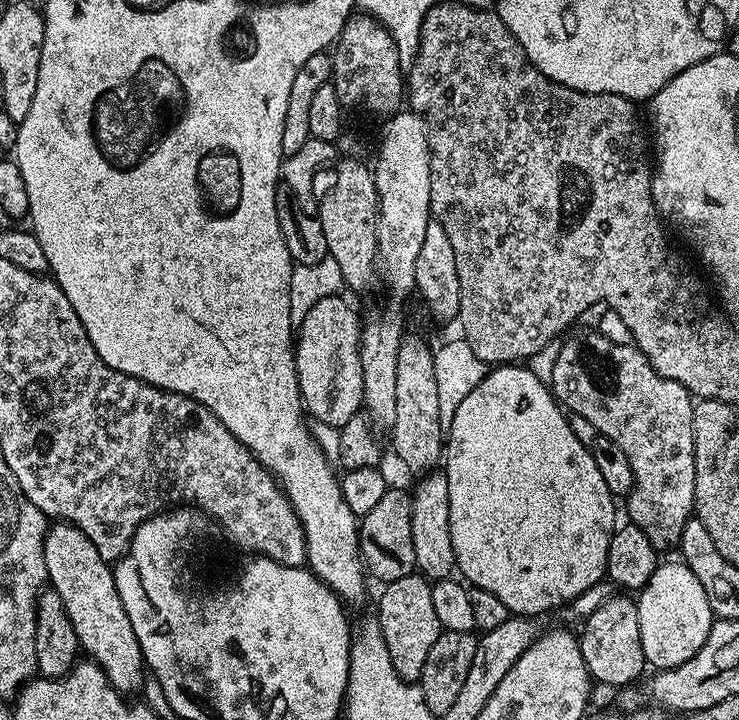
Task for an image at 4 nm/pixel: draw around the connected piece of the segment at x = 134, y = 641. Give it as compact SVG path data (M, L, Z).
M53 523L44 539L44 549L48 584L51 591L62 598L87 659L104 671L108 681L120 693L139 693L146 675L144 655L138 646L138 638L134 638L134 626L130 626L126 606L122 606L122 598L118 598L113 565L98 554L98 546L94 546L94 542L90 542L90 538L73 524Z

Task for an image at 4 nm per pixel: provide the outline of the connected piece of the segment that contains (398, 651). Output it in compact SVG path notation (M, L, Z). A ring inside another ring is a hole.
M413 574L383 585L382 591L378 615L382 638L386 638L386 650L390 650L390 662L394 662L394 670L398 670L403 680L419 681L422 666L426 666L430 649L434 647L434 642L438 642L442 631L438 614L434 614L432 584L425 577Z

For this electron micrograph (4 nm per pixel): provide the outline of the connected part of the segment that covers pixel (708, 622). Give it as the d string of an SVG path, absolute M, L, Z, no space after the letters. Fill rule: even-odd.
M680 560L657 565L646 586L639 591L636 605L644 660L657 671L688 662L705 644L715 619L698 578Z

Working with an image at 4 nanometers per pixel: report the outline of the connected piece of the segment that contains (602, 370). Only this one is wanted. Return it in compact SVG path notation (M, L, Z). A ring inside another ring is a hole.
M580 330L577 336L571 336L572 335L569 335L567 339L560 344L560 349L556 355L554 374L550 381L552 395L556 397L557 401L559 401L569 413L581 415L583 418L586 418L586 421L594 426L594 430L599 432L599 435L610 438L610 442L614 442L618 445L626 454L626 458L630 458L630 470L634 470L634 486L632 487L632 493L626 498L626 504L628 504L627 519L634 526L638 526L638 530L642 530L642 534L646 534L646 538L650 538L650 542L658 550L664 550L664 548L675 549L682 538L682 530L686 530L686 522L693 519L696 506L696 499L694 498L693 397L678 382L674 382L670 378L662 378L662 374L658 374L658 370L654 370L654 366L650 366L648 359L640 353L635 344L631 342L619 344L618 341L611 340L608 336L603 336L600 330Z

